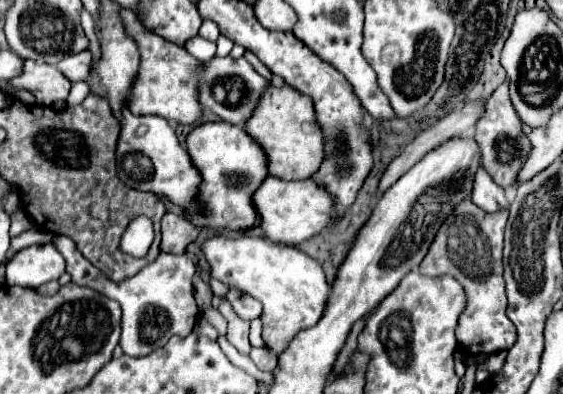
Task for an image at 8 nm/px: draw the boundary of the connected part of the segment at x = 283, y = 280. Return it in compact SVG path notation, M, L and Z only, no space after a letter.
M215 235L201 243L201 251L209 263L209 273L213 279L225 283L231 289L241 289L241 293L253 295L261 301L263 341L277 355L297 331L315 325L321 317L329 295L329 283L321 265L301 249L277 245L253 235L243 235L237 239Z

